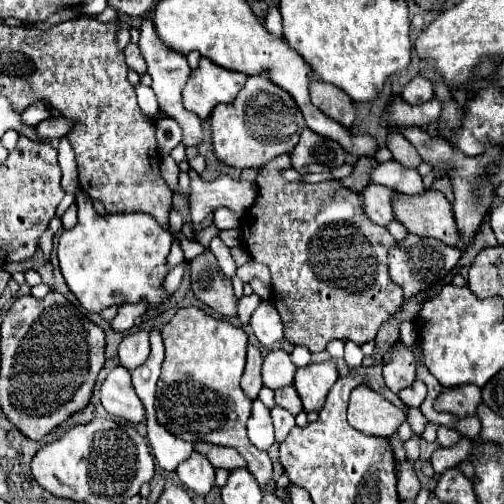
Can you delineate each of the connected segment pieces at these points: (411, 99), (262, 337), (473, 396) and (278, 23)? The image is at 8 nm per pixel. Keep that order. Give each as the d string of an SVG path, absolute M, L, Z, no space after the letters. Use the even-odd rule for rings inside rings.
M416 76L412 78L412 82L402 90L402 100L408 102L410 106L416 106L416 104L424 104L428 100L434 98L434 90L432 90L432 82L422 78L422 76Z
M262 302L250 320L250 326L256 334L256 338L260 340L262 346L272 346L278 340L282 340L284 332L282 332L282 322L278 316L278 310L272 306L272 302Z
M472 384L458 386L458 388L444 388L442 396L436 400L438 410L452 412L458 418L474 416L480 404L482 404L482 390Z
M270 6L266 20L264 20L264 28L268 32L272 32L276 38L282 38L282 16L278 12L278 6Z

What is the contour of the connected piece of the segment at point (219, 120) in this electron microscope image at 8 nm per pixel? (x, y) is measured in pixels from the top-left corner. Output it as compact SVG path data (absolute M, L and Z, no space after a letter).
M268 74L250 76L234 102L218 104L210 116L214 156L232 168L258 168L284 152L292 152L304 124L302 112L290 94L274 86Z

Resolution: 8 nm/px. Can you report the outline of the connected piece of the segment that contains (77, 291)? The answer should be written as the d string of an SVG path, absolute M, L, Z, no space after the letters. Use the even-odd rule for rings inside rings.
M84 192L76 194L76 206L78 224L72 230L64 230L58 240L58 264L70 292L88 312L142 300L150 302L150 312L158 312L160 304L168 300L162 282L168 274L166 256L172 234L142 212L100 216Z

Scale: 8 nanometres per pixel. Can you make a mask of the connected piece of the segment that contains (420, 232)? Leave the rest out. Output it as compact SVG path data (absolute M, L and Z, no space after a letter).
M426 190L416 196L398 194L394 198L394 214L396 220L408 228L408 232L420 238L436 238L448 246L456 246L462 252L472 246L472 242L466 244L460 240L452 204L442 192Z

